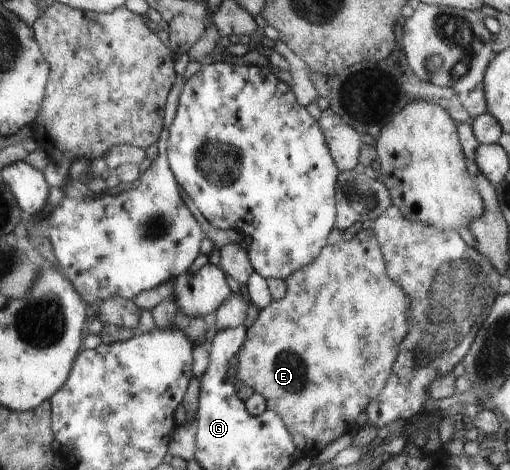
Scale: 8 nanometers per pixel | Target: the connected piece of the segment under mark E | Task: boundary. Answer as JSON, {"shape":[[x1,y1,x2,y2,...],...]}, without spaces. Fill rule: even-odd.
{"shape":[[371,229,361,230,351,240,342,240,340,243,325,247,315,260,305,265,305,268,296,270,285,281,285,296,279,301,273,300,268,307,260,310,253,324,247,327,247,339,241,345,241,352,238,353,238,373,236,376,243,384,251,386,255,393,259,393,265,398,267,409,280,413,284,423,293,434,295,443,299,446,300,454,302,454,305,446,315,446,317,450,322,450,327,444,335,442,341,434,347,433,347,426,351,427,351,423,356,422,357,416,365,408,368,408,369,403,384,390,385,385,388,383,389,375,392,373,393,363,399,354,400,344,407,338,408,332,412,327,412,320,409,318,411,300,399,288,399,283,397,281,393,282,392,277,388,275,383,250,380,248,380,243]]}

